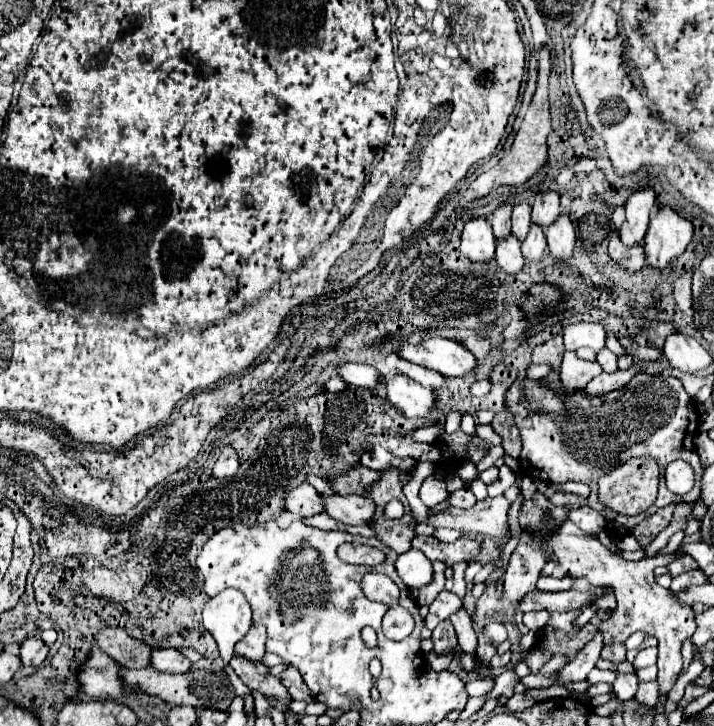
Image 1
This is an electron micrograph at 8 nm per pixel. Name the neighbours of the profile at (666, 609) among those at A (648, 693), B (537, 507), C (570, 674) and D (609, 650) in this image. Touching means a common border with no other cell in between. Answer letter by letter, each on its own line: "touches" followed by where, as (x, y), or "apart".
A: touches (657, 686)
B: touches (553, 528)
C: touches (601, 635)
D: touches (614, 642)

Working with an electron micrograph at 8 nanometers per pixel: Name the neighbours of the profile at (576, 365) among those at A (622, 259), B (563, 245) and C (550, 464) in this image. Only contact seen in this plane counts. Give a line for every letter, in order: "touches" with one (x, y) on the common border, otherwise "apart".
A: apart
B: apart
C: touches (573, 390)

